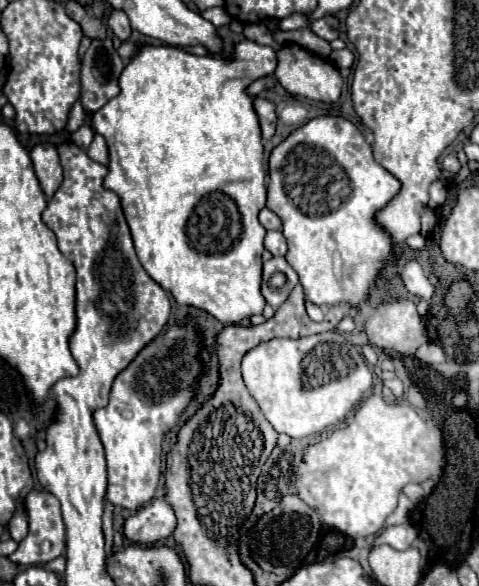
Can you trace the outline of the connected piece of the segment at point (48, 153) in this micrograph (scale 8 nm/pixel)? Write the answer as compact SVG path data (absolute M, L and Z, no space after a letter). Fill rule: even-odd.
M40 143L30 151L30 157L34 163L34 171L38 175L38 181L46 197L50 199L62 185L62 167L60 167L56 147L50 143Z

